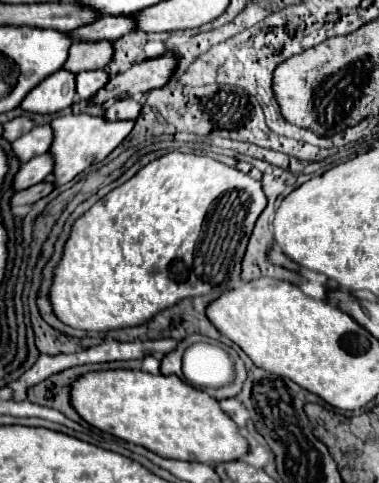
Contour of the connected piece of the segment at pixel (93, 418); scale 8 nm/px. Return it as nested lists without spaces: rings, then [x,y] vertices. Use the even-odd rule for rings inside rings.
[[[127,369],[95,371],[73,383],[71,403],[93,427],[167,459],[197,463],[211,461],[217,465],[241,459],[249,453],[249,441],[239,433],[239,425],[221,409],[219,401],[179,377]]]

